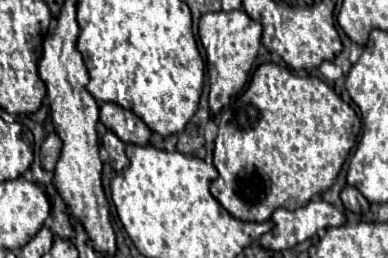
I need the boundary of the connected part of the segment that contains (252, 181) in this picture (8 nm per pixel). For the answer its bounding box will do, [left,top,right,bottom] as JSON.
[210,63,362,223]

